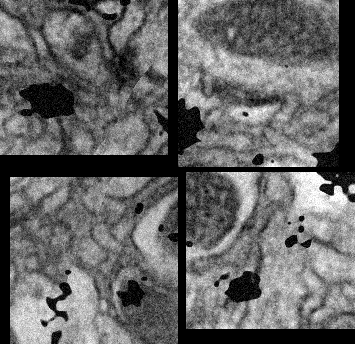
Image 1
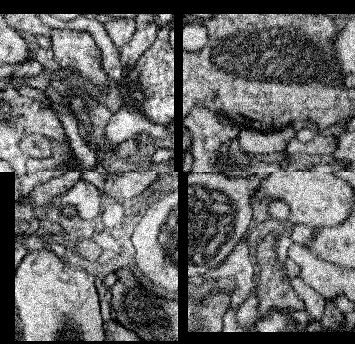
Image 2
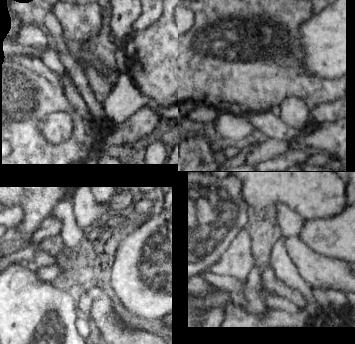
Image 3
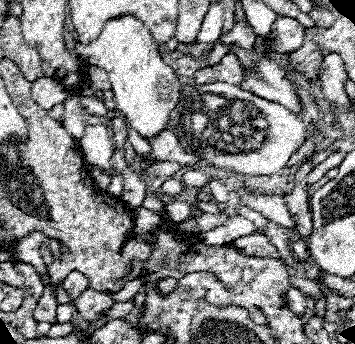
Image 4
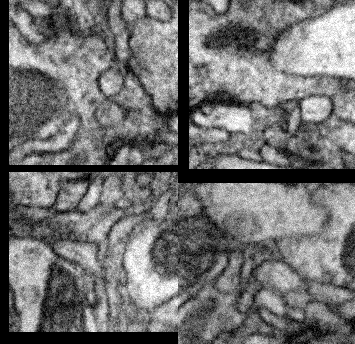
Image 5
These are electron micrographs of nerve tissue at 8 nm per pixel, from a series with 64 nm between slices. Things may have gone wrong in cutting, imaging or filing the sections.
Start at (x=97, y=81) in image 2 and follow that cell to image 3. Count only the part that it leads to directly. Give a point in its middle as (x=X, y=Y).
(x=81, y=21)

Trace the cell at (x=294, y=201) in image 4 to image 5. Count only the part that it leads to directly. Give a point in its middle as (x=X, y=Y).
(x=79, y=254)

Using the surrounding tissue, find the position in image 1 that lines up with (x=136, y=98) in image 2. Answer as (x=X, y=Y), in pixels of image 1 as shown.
(x=125, y=77)

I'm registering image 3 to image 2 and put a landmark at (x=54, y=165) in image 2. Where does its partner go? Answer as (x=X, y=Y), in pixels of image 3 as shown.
(x=60, y=142)

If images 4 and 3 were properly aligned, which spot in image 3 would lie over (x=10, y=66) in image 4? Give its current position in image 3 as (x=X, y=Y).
(x=336, y=93)

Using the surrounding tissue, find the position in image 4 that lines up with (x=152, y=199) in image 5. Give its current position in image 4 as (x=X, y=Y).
(x=215, y=176)

